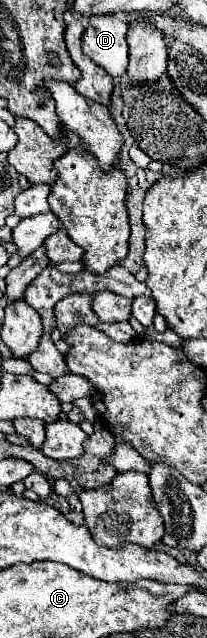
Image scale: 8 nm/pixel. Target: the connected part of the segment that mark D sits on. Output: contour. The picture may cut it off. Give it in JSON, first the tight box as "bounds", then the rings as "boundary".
{"bounds":[82,16,128,78],"boundary":[[[120,16],[90,18],[82,34],[82,50],[88,58],[100,64],[112,78],[120,78],[128,70],[128,22]]]}

